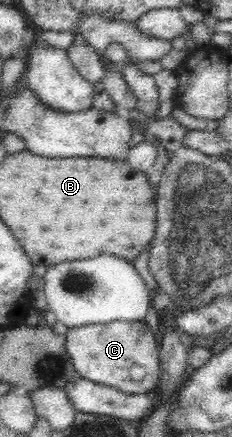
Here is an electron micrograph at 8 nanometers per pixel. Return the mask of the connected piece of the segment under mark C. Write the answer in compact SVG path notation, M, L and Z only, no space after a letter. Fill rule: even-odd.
M116 320L68 328L64 335L64 345L72 361L76 379L88 379L128 394L149 393L159 385L161 364L158 347L152 332L145 327L144 320ZM134 366L144 369L146 375L142 381L134 381L130 377L130 371Z

